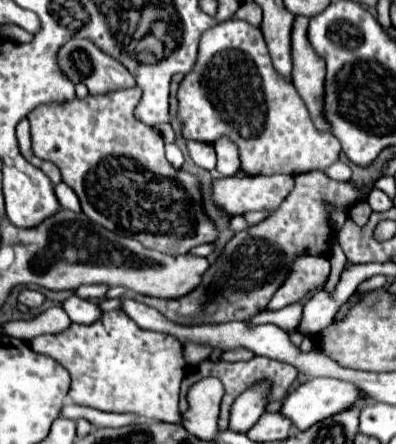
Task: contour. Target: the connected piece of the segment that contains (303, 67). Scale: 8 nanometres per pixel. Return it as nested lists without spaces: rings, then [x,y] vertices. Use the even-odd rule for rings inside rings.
[[[295,18],[293,24],[293,86],[309,106],[319,130],[329,130],[321,118],[321,94],[325,80],[325,60],[315,54],[307,40],[309,18]]]

